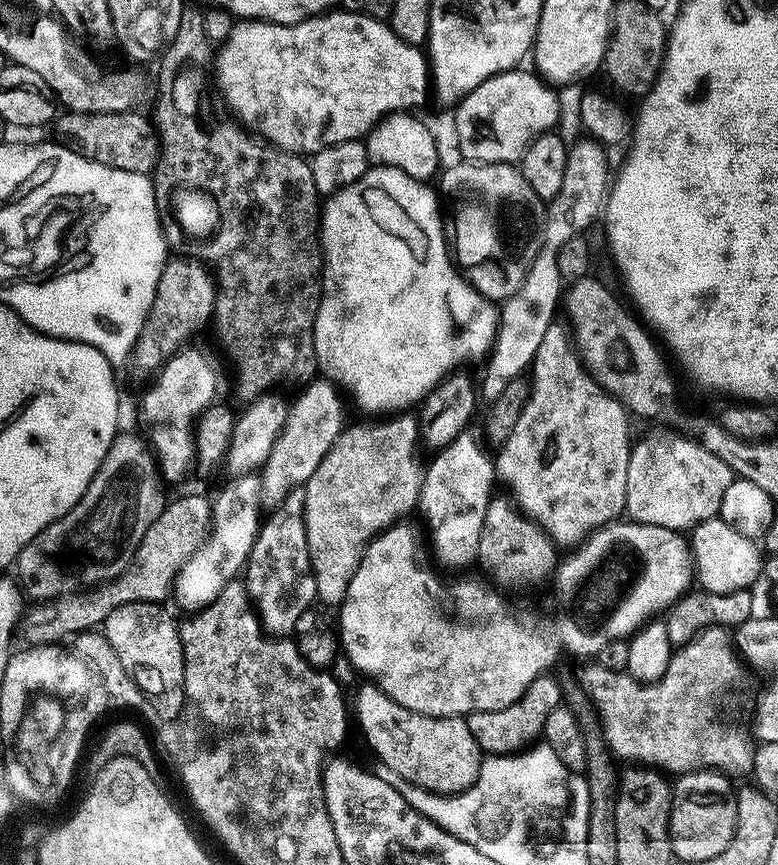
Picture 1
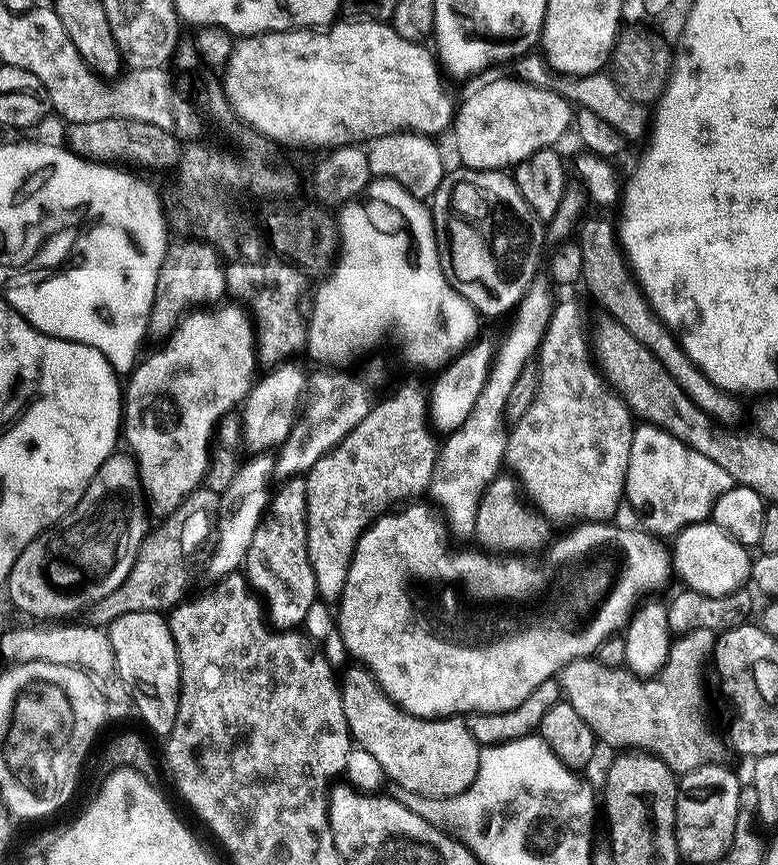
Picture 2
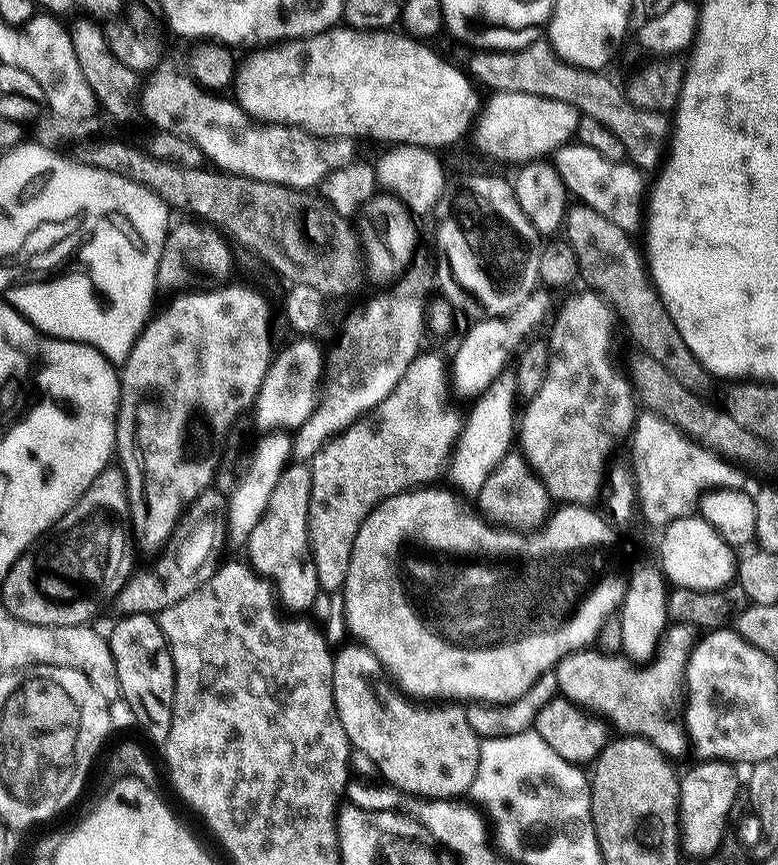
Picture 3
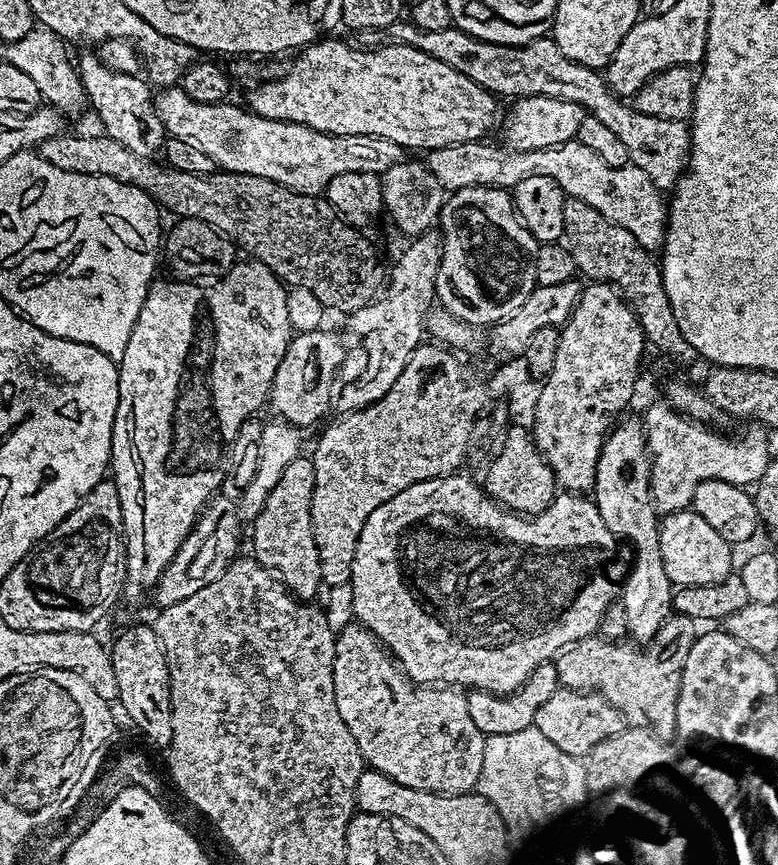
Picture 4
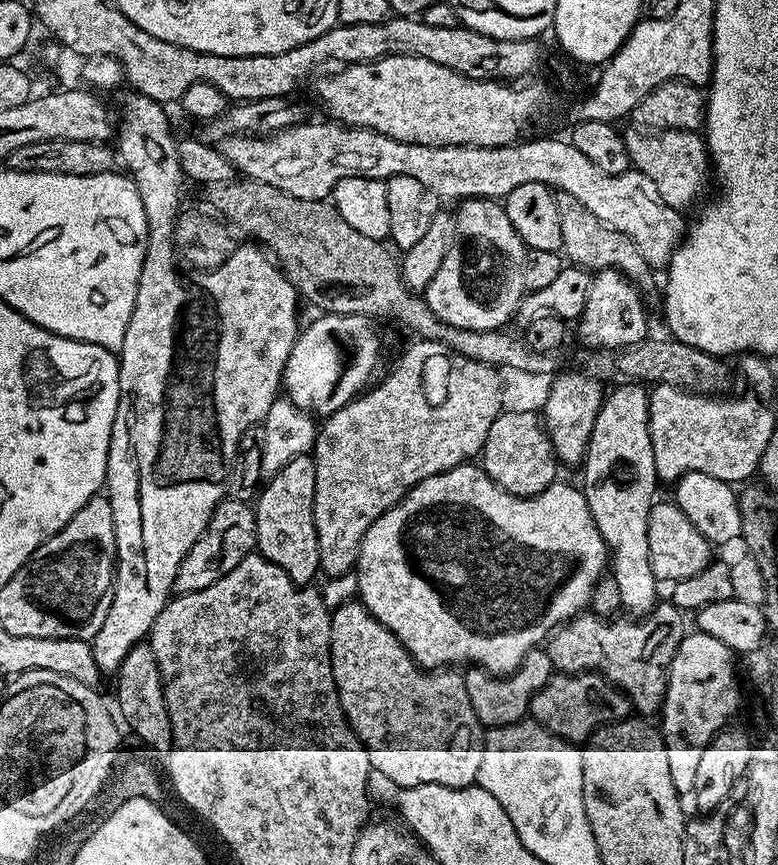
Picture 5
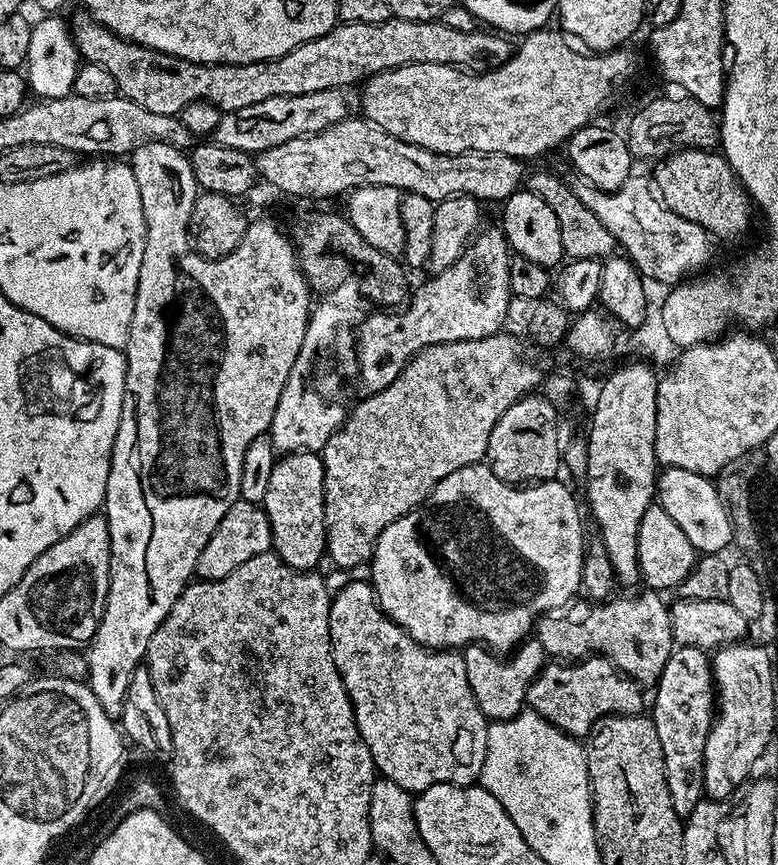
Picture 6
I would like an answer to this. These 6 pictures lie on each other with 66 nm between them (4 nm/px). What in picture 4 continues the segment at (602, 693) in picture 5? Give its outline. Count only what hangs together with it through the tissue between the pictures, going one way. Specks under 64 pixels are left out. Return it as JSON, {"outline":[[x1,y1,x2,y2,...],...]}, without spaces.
{"outline":[[561,686,543,703,538,714,534,714,532,727,548,741,554,742,554,746,558,746,562,754,586,758,594,750,594,746,598,746,598,742,618,734,626,725,622,714,618,714,618,710,614,710,614,706,610,706,610,702,606,702,602,697,591,692,576,692,573,688]]}

